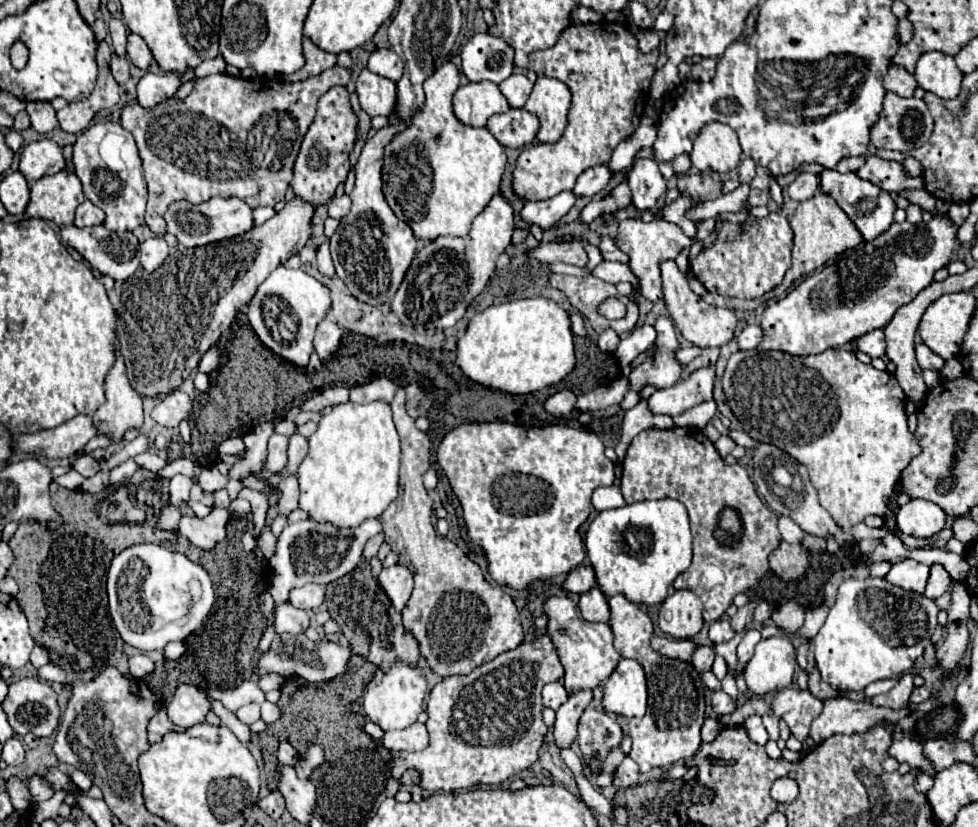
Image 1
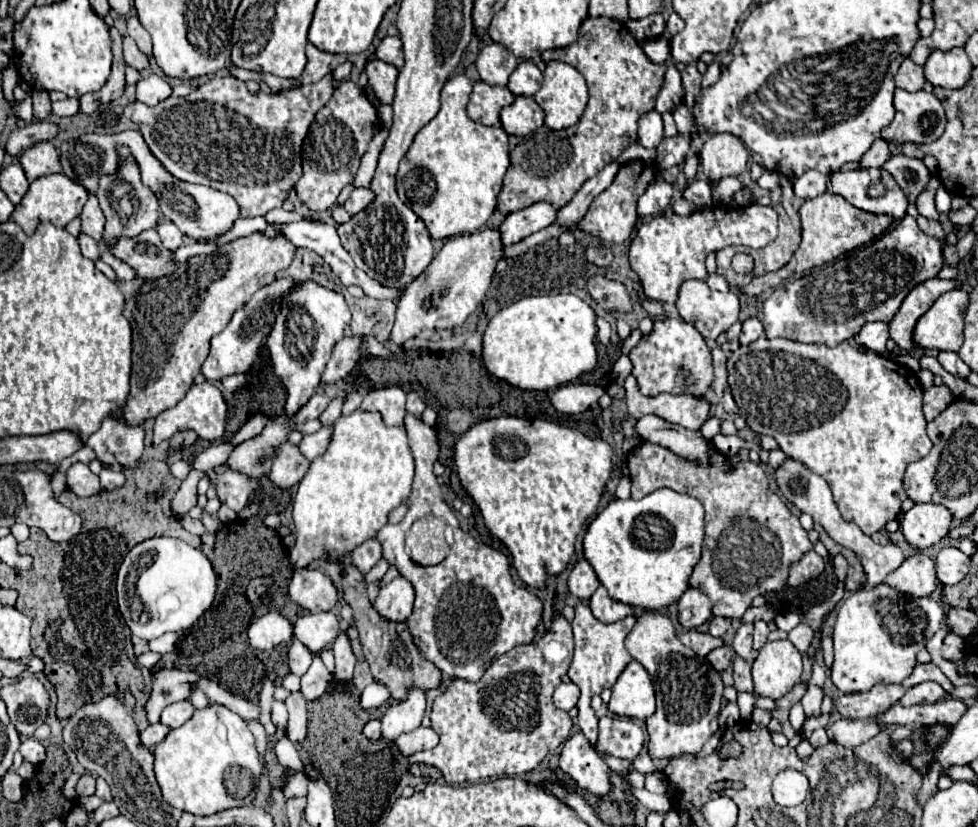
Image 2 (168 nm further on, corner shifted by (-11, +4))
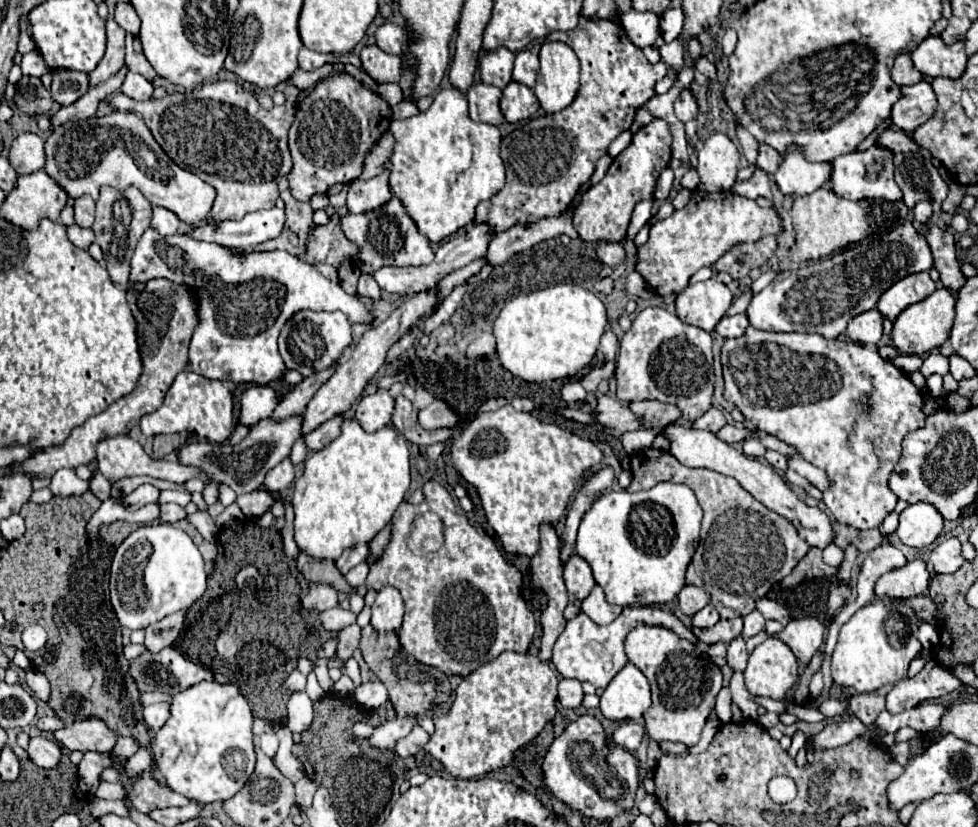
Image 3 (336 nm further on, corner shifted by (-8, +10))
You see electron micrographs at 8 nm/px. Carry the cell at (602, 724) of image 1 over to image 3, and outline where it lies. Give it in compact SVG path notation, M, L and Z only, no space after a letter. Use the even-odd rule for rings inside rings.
M632 719L620 721L618 727L616 727L614 733L612 733L612 741L614 741L616 745L628 749L628 751L636 751L636 749L640 747L642 739L644 739L644 727L638 725L638 723L632 721Z

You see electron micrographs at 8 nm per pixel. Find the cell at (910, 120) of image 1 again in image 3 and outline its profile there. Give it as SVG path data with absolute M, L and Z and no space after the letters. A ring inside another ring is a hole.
M920 81L916 85L902 87L900 101L892 107L890 123L904 133L912 133L922 123L930 121L936 113L936 95L930 83Z

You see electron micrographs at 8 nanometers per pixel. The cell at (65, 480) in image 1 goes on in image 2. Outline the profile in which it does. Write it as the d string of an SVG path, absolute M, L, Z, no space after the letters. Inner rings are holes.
M103 469L99 473L101 477L101 487L107 489L107 491L113 491L113 489L119 489L125 485L125 475L121 471L111 471L111 469Z

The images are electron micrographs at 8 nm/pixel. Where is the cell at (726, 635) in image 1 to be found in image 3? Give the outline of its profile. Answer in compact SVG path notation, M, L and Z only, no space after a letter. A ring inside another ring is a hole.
M708 603L704 609L700 609L700 611L694 615L692 625L694 625L694 627L714 627L714 625L718 623L718 619L720 619L718 611L714 609L714 605Z

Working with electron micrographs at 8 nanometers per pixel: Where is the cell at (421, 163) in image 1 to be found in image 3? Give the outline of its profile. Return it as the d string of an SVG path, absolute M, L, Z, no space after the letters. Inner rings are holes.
M456 87L440 89L434 95L432 105L424 113L418 113L416 117L404 121L392 121L390 131L396 139L390 173L392 193L400 197L406 211L418 225L418 231L434 243L456 233L460 227L472 223L476 205L490 199L504 185L504 165L500 159L500 131L496 125L474 123L468 117L466 95Z

